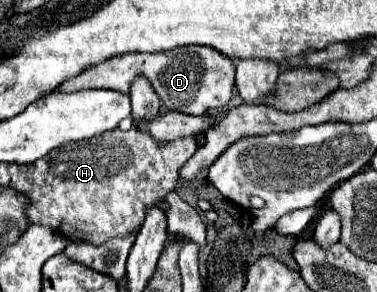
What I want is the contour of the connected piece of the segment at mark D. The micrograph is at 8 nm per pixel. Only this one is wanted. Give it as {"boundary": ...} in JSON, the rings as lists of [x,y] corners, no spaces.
{"boundary":[[[201,45],[177,47],[163,53],[123,53],[97,63],[95,67],[83,69],[73,79],[67,79],[57,87],[59,93],[71,93],[79,89],[113,89],[129,93],[129,87],[137,75],[145,75],[159,99],[171,111],[181,111],[187,115],[203,115],[207,109],[225,107],[235,89],[235,63],[219,51]]]}

